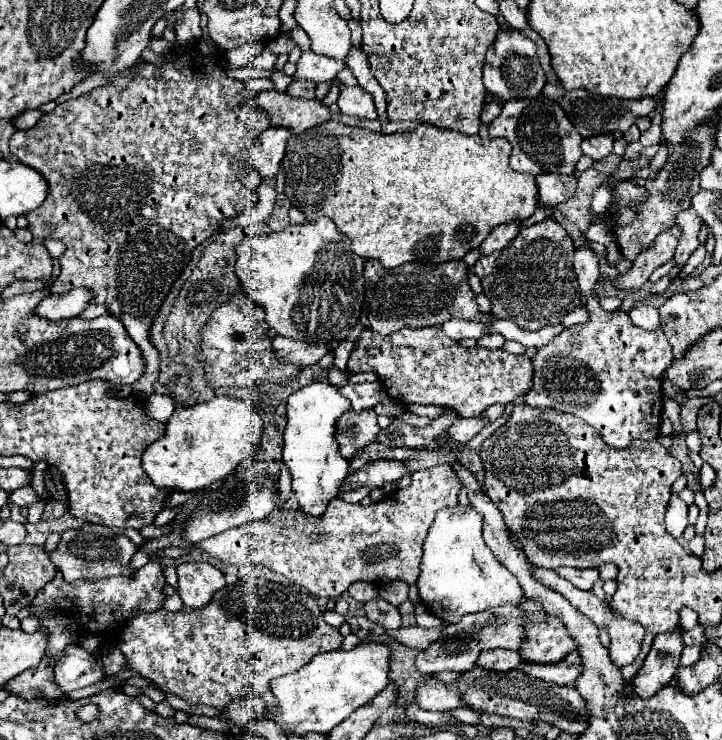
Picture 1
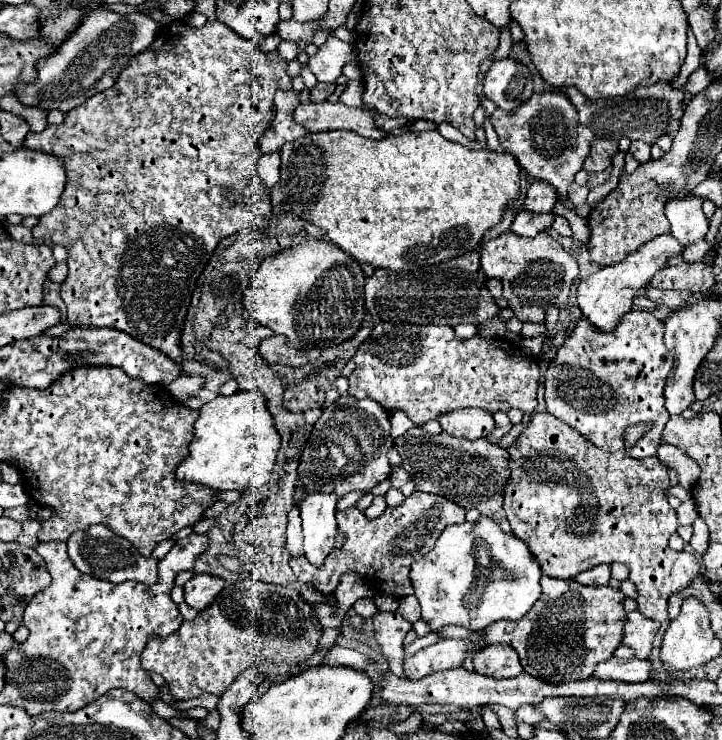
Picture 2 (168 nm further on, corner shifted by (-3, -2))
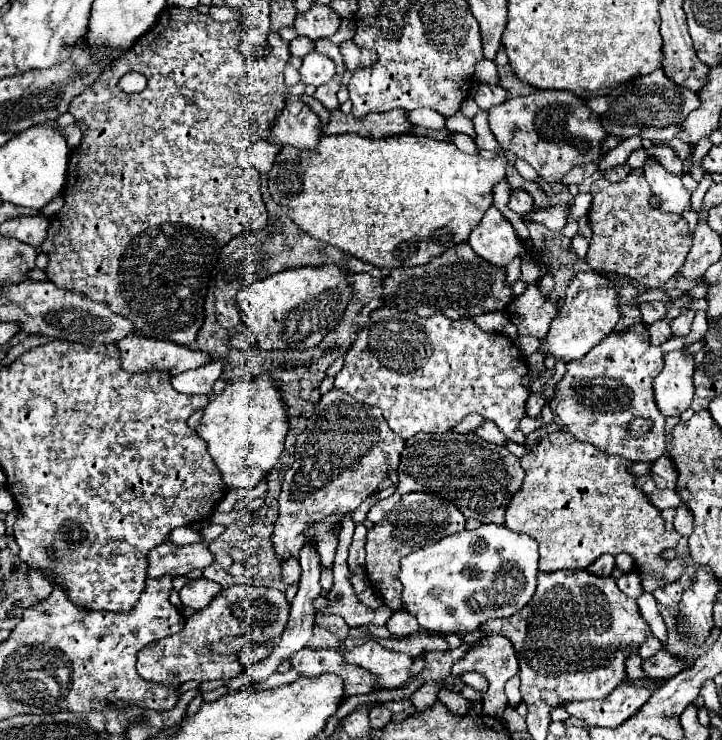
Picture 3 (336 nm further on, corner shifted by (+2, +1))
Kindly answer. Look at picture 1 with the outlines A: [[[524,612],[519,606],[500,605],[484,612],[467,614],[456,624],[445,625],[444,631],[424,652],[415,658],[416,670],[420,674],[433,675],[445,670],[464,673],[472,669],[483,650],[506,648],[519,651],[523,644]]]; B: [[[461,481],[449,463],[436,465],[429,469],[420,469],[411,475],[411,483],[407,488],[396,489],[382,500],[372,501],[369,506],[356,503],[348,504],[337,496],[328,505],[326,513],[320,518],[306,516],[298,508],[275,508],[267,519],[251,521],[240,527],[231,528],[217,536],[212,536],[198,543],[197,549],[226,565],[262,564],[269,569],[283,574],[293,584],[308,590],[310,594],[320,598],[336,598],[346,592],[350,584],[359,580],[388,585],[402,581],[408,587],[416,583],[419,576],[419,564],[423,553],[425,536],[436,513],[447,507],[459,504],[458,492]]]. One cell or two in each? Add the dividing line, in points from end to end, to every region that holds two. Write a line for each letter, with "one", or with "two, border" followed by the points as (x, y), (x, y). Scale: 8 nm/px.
A: one
B: one

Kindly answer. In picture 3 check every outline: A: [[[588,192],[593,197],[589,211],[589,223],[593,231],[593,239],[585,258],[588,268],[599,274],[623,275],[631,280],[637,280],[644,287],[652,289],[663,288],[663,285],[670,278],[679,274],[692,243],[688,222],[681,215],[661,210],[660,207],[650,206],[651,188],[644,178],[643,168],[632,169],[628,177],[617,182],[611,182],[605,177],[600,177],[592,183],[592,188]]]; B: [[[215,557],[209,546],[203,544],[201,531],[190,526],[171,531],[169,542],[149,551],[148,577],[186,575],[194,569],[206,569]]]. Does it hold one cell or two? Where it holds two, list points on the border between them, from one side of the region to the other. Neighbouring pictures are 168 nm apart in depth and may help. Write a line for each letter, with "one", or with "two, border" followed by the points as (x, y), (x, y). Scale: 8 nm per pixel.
A: one
B: two, border (168, 542), (173, 544), (202, 543)

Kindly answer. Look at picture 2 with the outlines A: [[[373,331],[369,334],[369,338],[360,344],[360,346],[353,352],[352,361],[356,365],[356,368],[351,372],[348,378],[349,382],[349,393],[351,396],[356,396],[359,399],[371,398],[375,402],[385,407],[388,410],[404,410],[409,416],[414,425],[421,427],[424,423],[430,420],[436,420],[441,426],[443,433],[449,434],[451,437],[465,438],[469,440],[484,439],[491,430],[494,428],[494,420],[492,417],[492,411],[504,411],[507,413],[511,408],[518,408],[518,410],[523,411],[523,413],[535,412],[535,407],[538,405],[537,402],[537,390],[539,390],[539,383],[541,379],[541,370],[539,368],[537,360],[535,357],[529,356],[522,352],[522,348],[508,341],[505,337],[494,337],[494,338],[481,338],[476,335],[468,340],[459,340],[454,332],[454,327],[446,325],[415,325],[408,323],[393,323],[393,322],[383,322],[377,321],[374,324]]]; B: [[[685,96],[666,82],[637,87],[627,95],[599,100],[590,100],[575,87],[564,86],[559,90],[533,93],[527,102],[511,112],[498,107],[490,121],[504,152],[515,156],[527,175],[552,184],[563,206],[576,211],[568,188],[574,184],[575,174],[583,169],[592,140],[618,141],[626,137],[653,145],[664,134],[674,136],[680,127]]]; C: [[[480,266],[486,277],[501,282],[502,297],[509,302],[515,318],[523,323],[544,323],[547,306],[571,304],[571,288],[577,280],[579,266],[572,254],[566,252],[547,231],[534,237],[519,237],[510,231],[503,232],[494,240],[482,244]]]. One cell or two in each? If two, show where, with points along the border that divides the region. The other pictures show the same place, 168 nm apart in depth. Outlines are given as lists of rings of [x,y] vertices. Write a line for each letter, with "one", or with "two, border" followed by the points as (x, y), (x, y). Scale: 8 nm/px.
A: two, border (491, 411), (479, 407), (462, 407), (442, 412), (437, 418)
B: two, border (558, 90), (574, 106), (578, 123), (588, 128), (594, 138)
C: one

